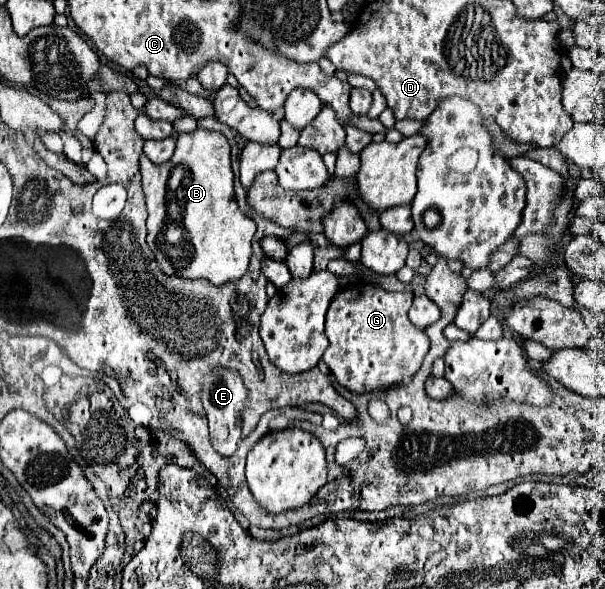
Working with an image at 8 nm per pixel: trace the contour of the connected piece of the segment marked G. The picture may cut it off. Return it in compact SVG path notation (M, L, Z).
M367 282L343 286L333 296L325 322L329 346L323 362L341 386L353 392L383 390L403 382L421 368L429 350L429 338L425 330L409 322L407 310L411 302L413 292L387 292Z

